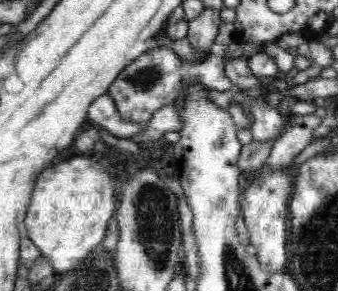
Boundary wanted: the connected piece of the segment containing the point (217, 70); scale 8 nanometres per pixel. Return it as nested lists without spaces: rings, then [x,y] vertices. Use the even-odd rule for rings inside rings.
[[[234,40],[230,45],[214,50],[212,55],[197,64],[185,62],[174,50],[167,47],[149,49],[128,67],[125,67],[119,76],[112,82],[108,95],[114,100],[116,109],[125,121],[130,123],[146,123],[162,106],[171,104],[182,93],[184,87],[190,83],[201,83],[208,89],[218,91],[231,90],[232,82],[225,74],[225,63],[228,60],[242,56],[250,57],[260,51],[260,47],[252,44],[242,44]]]

